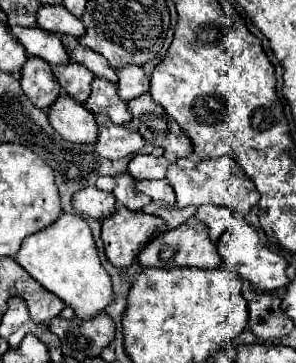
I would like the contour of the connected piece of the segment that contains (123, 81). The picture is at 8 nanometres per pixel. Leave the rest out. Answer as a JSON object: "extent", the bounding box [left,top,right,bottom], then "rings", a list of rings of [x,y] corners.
{"extent":[116,65,148,101],"rings":[[[126,65],[116,71],[118,73],[118,95],[124,101],[130,101],[132,97],[138,97],[142,93],[148,93],[148,77],[142,67]]]}

